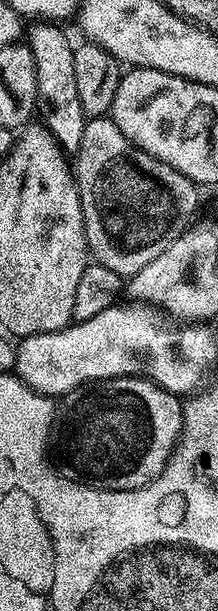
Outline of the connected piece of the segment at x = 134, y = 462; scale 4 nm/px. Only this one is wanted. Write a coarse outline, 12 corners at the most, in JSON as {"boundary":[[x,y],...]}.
{"boundary":[[147,376],[67,392],[65,480],[129,492],[168,465],[181,405]]}

